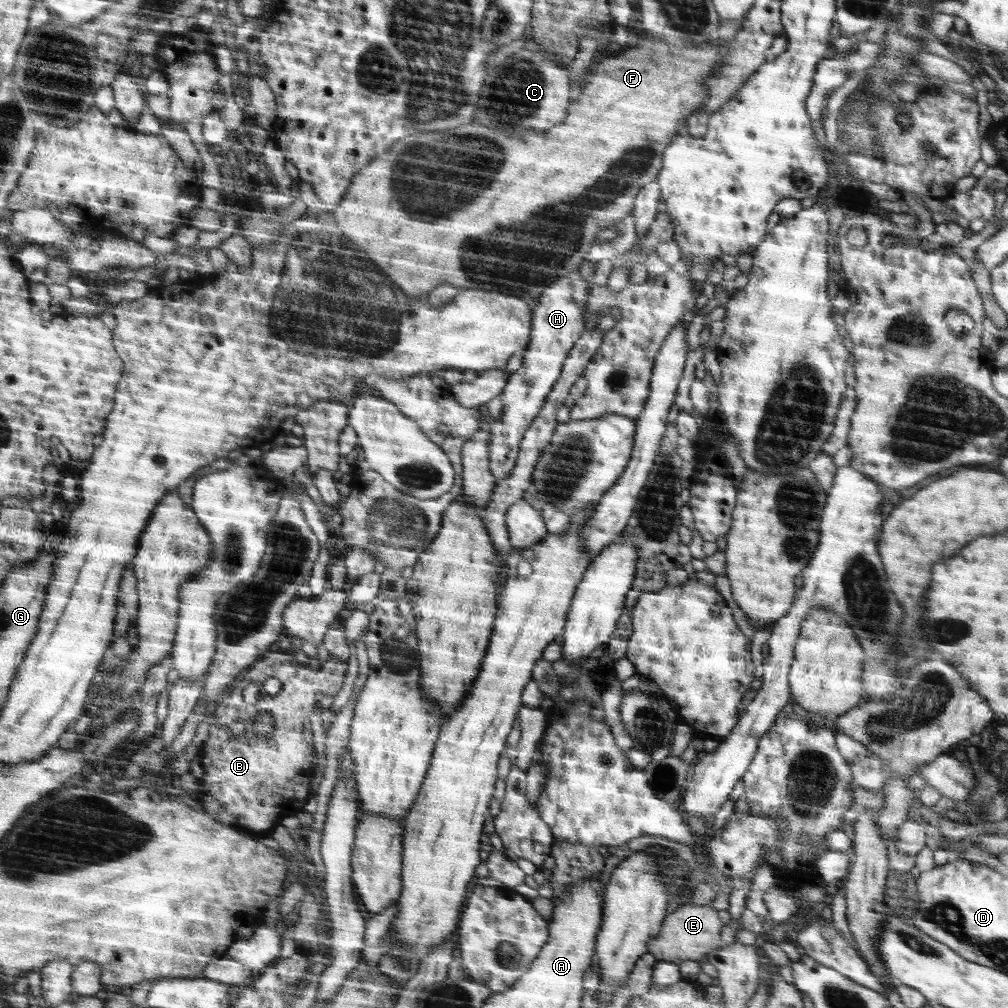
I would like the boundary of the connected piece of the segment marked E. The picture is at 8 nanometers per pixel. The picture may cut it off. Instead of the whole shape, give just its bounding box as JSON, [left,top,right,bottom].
[649,903,725,962]

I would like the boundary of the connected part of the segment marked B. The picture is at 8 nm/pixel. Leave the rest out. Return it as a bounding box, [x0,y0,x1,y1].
[191,651,346,833]

